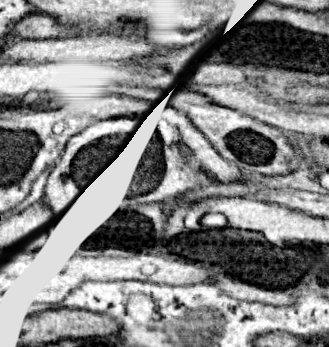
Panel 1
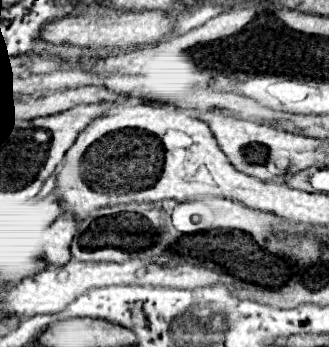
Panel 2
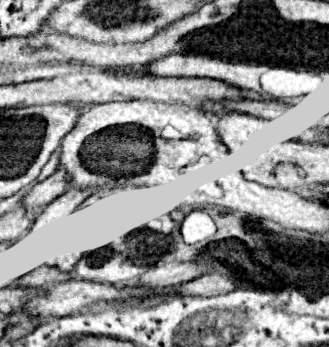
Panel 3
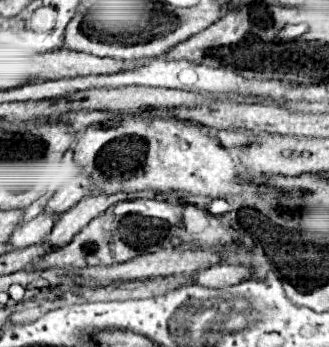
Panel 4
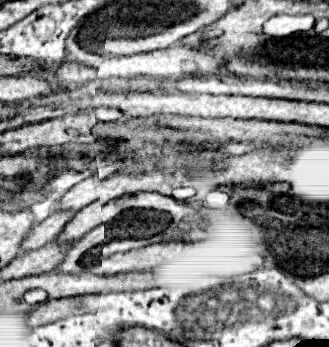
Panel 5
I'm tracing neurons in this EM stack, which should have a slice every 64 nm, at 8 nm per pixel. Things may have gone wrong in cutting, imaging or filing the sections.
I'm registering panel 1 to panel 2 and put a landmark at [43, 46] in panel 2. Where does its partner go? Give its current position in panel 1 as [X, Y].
[33, 43]

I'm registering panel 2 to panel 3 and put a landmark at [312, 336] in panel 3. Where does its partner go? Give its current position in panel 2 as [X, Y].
[309, 329]

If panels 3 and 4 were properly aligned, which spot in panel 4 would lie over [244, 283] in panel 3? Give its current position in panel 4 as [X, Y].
[241, 276]

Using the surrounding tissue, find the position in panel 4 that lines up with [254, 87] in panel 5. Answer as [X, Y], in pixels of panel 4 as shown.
[253, 96]

